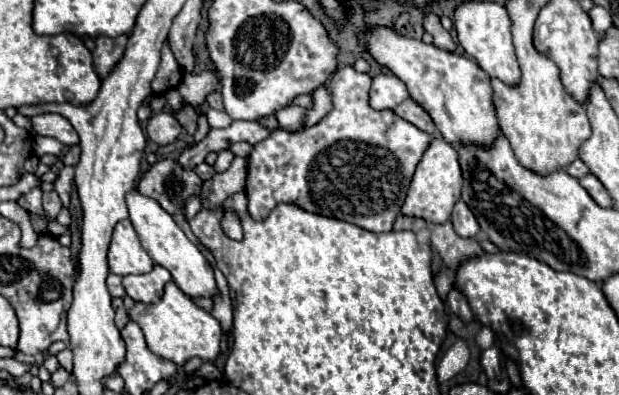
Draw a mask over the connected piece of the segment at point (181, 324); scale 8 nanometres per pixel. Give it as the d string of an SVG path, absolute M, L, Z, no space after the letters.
M173 281L165 285L165 291L157 303L151 303L147 307L131 307L129 317L143 329L147 347L173 361L177 367L183 367L191 357L201 357L203 361L213 361L219 355L219 343L221 343L221 325L219 321L197 307Z

